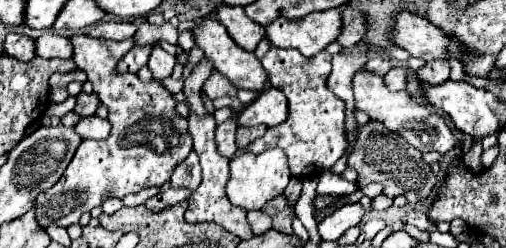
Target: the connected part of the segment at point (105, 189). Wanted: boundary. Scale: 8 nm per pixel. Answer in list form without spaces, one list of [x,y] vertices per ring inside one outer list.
[[[73,36],[71,40],[73,40],[73,50],[75,50],[73,60],[83,72],[87,72],[87,80],[95,86],[95,94],[109,108],[109,122],[113,124],[113,130],[111,130],[109,138],[105,138],[105,140],[83,140],[71,160],[71,164],[59,178],[59,182],[39,194],[39,200],[35,202],[35,210],[37,210],[37,222],[43,228],[47,228],[49,224],[71,226],[71,224],[79,222],[81,214],[91,212],[91,208],[101,206],[103,200],[107,200],[111,196],[125,198],[131,192],[139,192],[143,188],[161,186],[161,184],[169,182],[175,164],[179,160],[187,158],[187,154],[191,152],[191,136],[187,130],[187,120],[177,114],[177,110],[175,110],[177,102],[173,100],[173,94],[159,80],[141,82],[137,74],[115,72],[115,66],[123,58],[123,54],[127,54],[127,50],[131,50],[135,46],[135,38],[117,42],[117,40],[97,40],[97,38],[89,38],[89,36]]]

